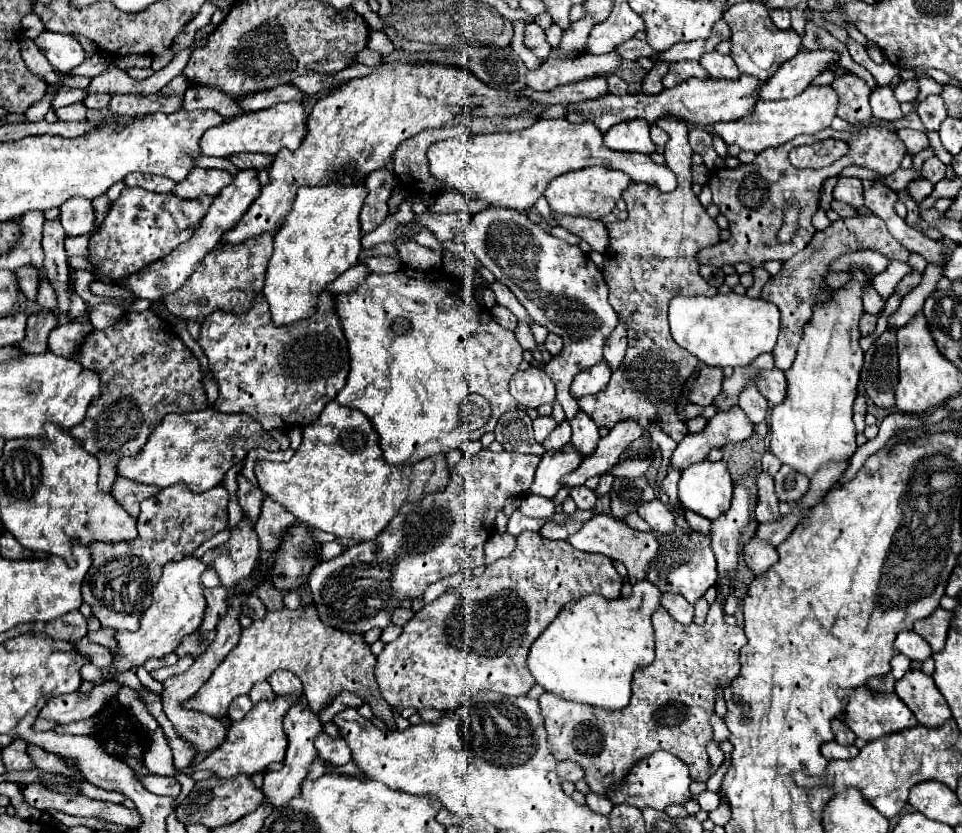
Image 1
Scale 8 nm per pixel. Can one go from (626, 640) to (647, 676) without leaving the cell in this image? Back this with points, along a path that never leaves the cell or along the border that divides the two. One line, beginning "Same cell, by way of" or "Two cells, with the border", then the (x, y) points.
Two cells, with the border (624, 708), (630, 704), (633, 674), (640, 667), (650, 665), (655, 659), (655, 637), (651, 622), (652, 615), (655, 613)

